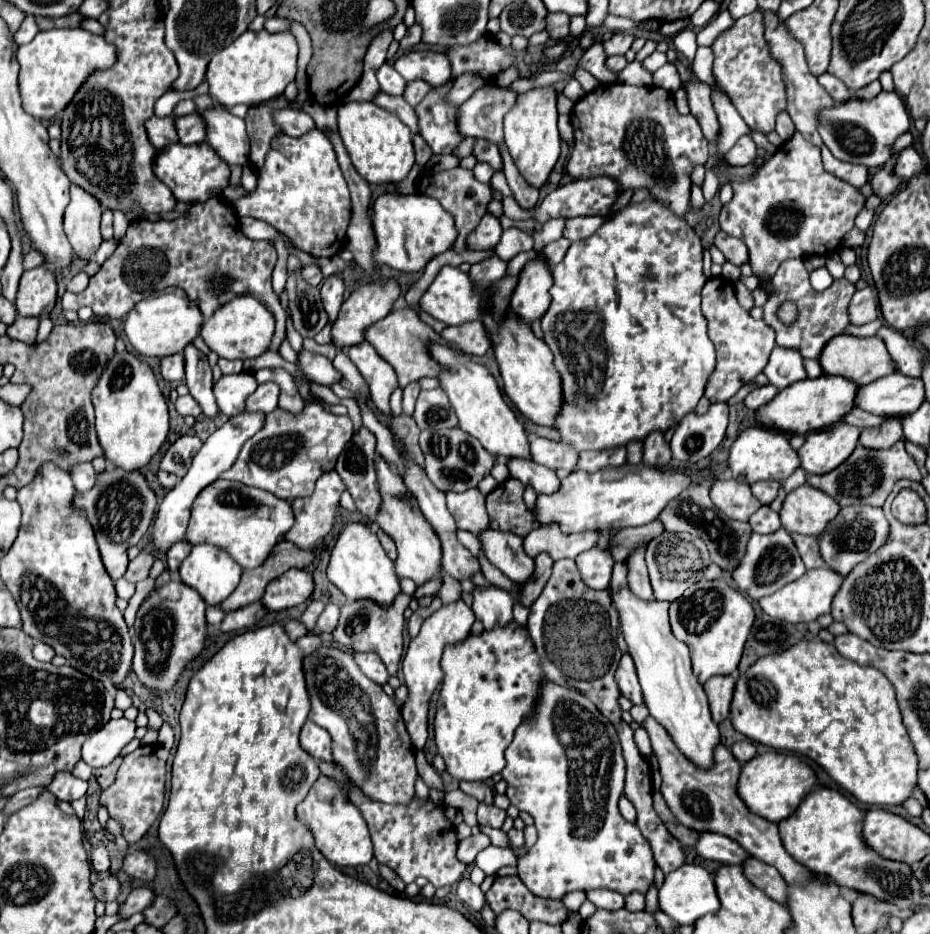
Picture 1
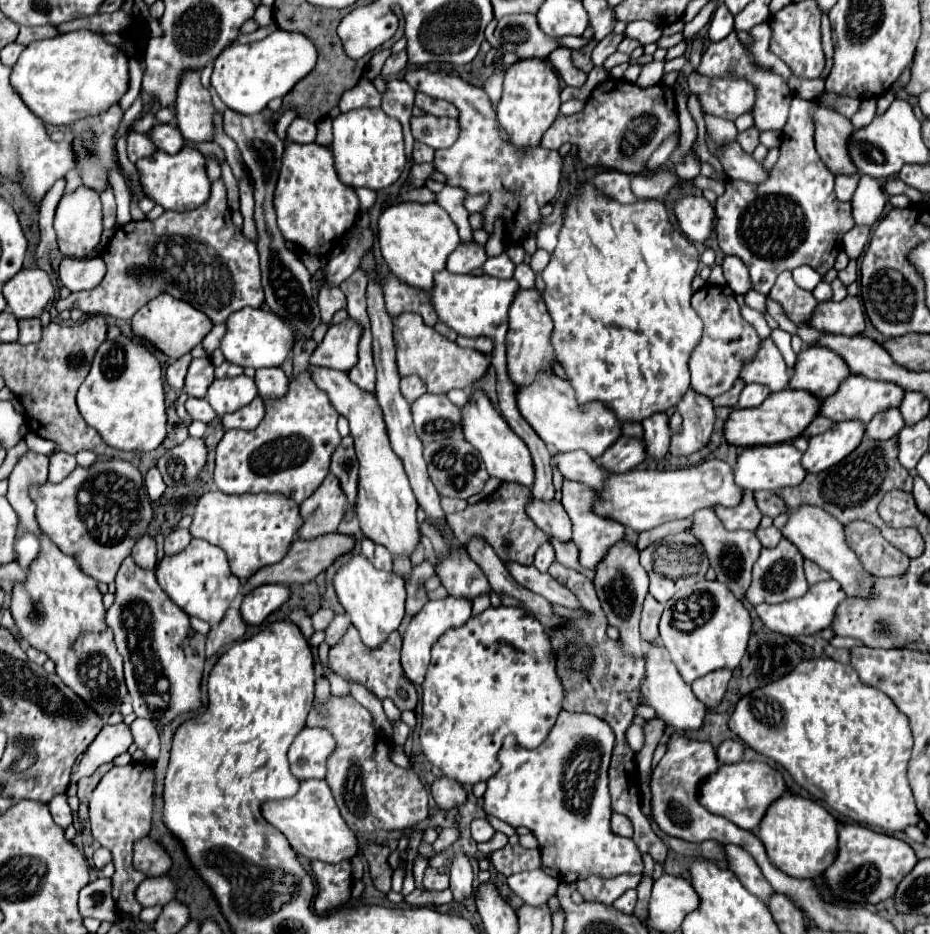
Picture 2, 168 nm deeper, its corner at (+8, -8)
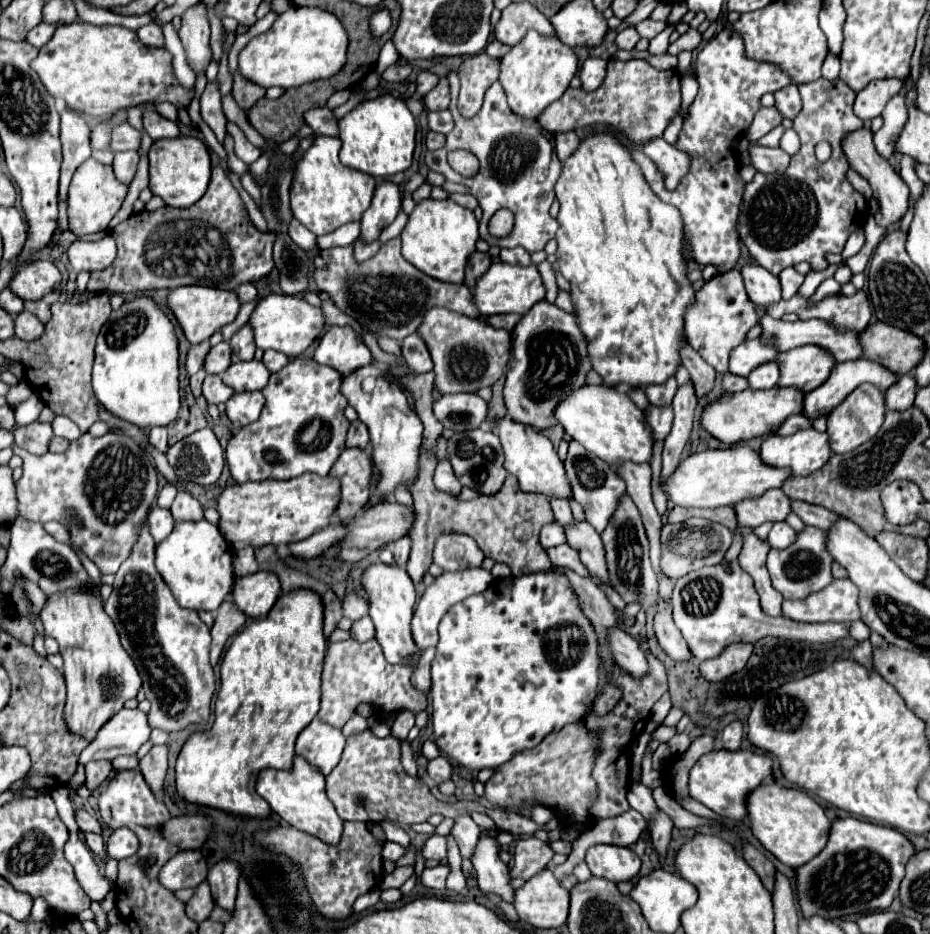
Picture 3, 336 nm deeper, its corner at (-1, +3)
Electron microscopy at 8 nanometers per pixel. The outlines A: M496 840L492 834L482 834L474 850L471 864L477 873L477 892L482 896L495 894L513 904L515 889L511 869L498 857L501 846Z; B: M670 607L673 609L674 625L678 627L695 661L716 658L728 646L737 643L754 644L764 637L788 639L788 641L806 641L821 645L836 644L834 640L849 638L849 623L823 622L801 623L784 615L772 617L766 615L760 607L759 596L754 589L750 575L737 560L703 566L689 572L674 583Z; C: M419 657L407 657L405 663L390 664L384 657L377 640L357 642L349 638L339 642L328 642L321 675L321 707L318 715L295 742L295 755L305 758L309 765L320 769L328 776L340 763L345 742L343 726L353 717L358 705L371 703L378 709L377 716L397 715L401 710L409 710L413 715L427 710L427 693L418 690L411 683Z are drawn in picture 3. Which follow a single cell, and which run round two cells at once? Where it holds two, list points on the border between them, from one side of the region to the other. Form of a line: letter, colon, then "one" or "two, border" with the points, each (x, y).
A: one
B: one
C: two, border (316, 717), (328, 724), (340, 728)

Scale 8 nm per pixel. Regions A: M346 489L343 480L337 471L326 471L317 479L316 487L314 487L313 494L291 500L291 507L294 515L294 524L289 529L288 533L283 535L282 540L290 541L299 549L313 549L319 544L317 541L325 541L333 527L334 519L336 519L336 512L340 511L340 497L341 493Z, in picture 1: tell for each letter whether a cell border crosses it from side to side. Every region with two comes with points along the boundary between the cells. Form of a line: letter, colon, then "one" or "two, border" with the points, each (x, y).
A: one

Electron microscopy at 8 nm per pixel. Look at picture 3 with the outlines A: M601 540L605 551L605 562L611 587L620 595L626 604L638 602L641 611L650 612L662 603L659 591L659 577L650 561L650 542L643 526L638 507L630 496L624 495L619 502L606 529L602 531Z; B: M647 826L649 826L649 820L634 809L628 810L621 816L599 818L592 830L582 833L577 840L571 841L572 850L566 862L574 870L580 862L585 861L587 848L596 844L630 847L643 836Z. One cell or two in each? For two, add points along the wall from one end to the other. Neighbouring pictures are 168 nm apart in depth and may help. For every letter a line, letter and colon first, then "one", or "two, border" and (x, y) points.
A: one
B: one

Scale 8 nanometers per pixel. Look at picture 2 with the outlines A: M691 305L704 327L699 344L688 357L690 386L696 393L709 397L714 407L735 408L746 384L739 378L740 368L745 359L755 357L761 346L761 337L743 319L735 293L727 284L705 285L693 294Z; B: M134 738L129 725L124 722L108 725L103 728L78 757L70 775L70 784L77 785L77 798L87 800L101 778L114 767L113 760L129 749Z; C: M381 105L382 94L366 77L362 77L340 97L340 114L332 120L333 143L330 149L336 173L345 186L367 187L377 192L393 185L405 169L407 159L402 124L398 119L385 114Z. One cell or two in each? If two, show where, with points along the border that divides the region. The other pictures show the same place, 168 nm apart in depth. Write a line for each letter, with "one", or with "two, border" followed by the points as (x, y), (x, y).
A: two, border (738, 378), (726, 391), (712, 400)
B: two, border (112, 762), (100, 764), (90, 774), (83, 776), (75, 783)
C: two, border (379, 108), (361, 107), (340, 113)

